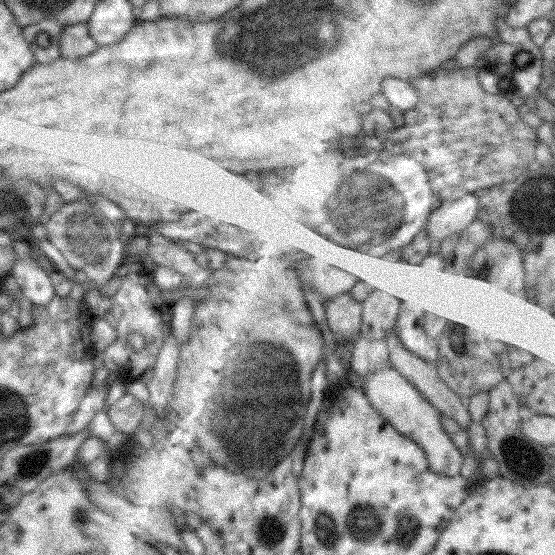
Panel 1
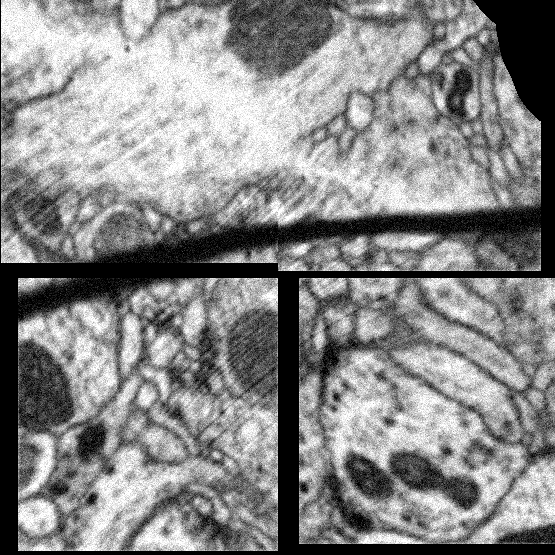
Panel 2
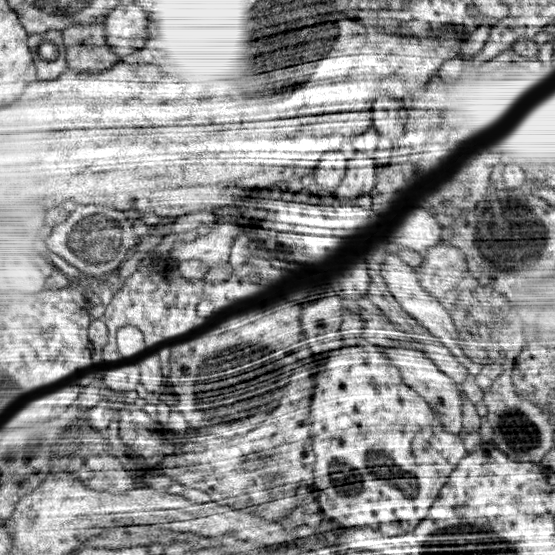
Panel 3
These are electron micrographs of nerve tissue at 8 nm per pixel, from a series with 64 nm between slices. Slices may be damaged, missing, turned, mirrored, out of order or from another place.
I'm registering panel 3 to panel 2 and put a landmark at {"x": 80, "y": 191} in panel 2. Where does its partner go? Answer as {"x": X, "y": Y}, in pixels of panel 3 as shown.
{"x": 41, "y": 201}

